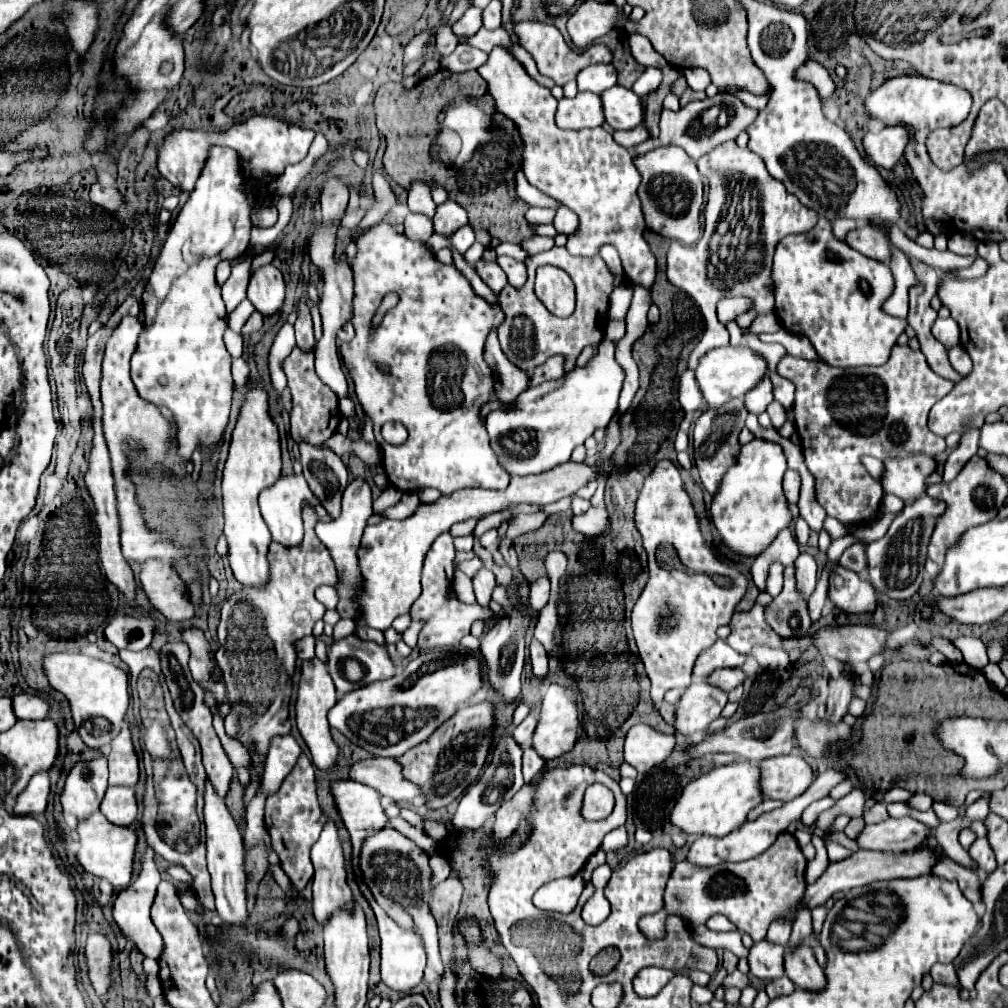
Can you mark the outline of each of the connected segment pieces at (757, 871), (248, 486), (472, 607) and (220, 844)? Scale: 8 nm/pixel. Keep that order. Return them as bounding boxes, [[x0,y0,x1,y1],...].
[[664,832,806,942],[222,384,280,588],[410,532,492,648],[204,780,246,924]]

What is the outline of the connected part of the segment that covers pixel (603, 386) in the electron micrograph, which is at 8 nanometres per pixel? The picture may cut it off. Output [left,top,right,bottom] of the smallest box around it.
[486,338,624,474]

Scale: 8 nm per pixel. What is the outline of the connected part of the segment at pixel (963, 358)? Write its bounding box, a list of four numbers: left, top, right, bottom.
[948,346,972,376]

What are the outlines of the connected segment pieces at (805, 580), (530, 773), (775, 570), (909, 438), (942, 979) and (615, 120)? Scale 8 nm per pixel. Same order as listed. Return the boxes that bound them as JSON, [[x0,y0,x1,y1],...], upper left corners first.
[[796,552,818,600],[522,746,544,783],[766,562,784,596],[776,344,954,526],[930,964,958,986],[602,86,642,130]]

